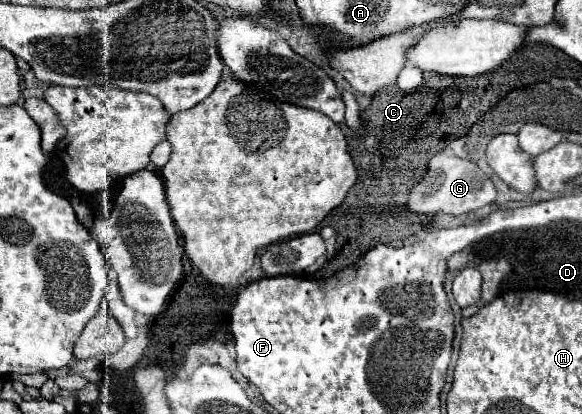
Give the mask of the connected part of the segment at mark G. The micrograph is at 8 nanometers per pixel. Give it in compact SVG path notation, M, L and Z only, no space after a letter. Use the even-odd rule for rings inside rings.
M437 152L429 160L429 168L425 178L415 184L409 192L405 208L413 214L435 216L435 214L449 214L449 216L463 216L473 210L479 210L487 204L495 202L495 188L489 176L475 164L457 156L447 156L445 152Z

